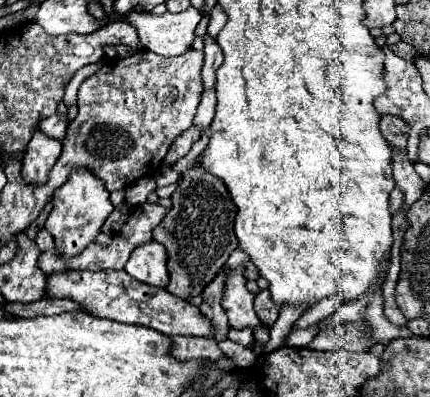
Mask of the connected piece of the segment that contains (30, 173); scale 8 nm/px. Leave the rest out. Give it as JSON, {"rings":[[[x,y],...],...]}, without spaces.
{"rings":[[[35,130],[23,158],[21,174],[25,182],[33,186],[43,186],[49,180],[49,172],[53,168],[53,162],[57,162],[59,154],[61,154],[61,142],[47,138],[39,130]]]}

